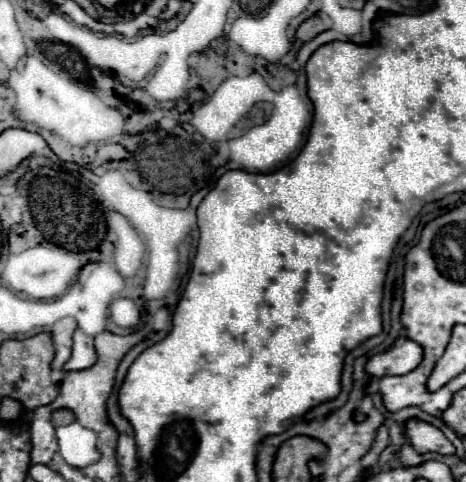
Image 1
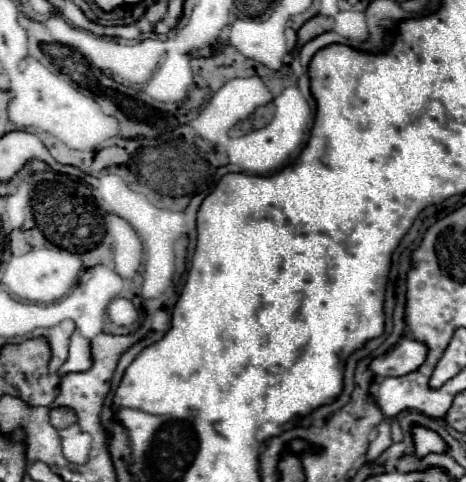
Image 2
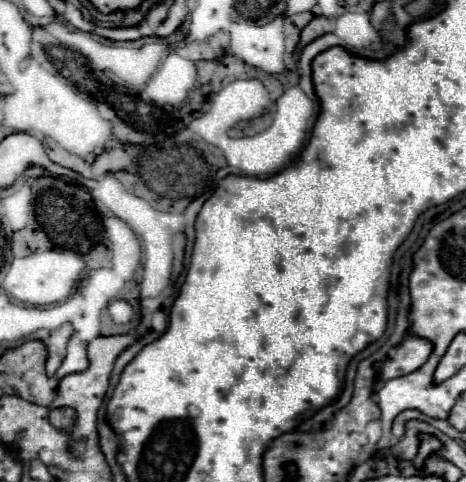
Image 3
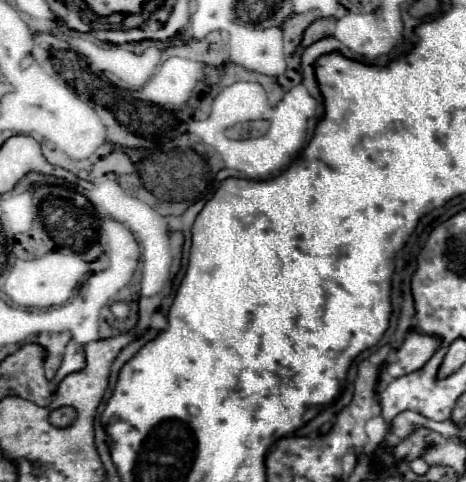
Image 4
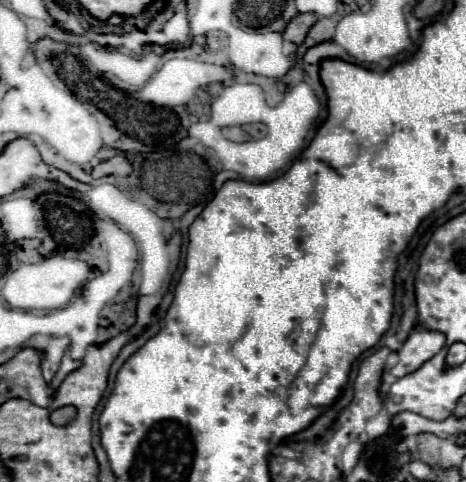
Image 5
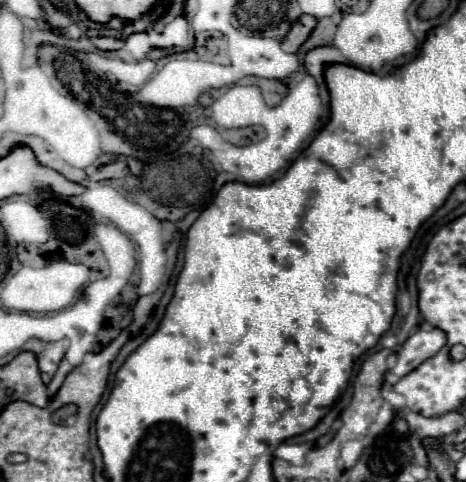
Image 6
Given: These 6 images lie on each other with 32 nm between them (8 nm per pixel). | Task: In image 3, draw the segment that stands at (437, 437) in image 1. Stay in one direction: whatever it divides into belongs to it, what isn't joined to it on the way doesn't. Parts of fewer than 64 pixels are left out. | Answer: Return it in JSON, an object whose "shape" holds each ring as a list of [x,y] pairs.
{"shape":[[[422,432],[422,434],[418,434],[418,440],[420,440],[420,446],[418,446],[416,462],[422,462],[430,452],[436,452],[436,450],[442,448],[442,442],[436,436],[432,436],[432,434]]]}

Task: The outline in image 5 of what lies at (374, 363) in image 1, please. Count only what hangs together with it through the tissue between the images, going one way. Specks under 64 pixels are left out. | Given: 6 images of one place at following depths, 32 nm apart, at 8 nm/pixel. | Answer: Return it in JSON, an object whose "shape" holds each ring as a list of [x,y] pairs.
{"shape":[[[412,330],[412,334],[406,338],[402,348],[397,352],[399,362],[390,368],[388,372],[394,376],[406,376],[414,370],[418,370],[426,360],[430,360],[440,348],[444,346],[444,336],[438,332],[428,330]]]}

